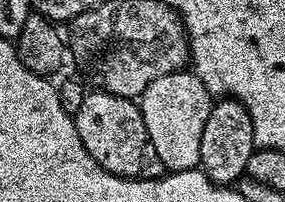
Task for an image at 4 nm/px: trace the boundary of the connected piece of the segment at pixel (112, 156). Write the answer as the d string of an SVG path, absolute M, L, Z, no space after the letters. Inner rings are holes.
M104 91L86 92L85 106L77 112L73 122L79 131L79 139L83 139L83 147L87 147L91 159L95 159L95 163L99 163L99 167L103 167L103 171L130 179L140 178L149 139L147 127L144 126L143 115L141 114L141 106L134 98Z

